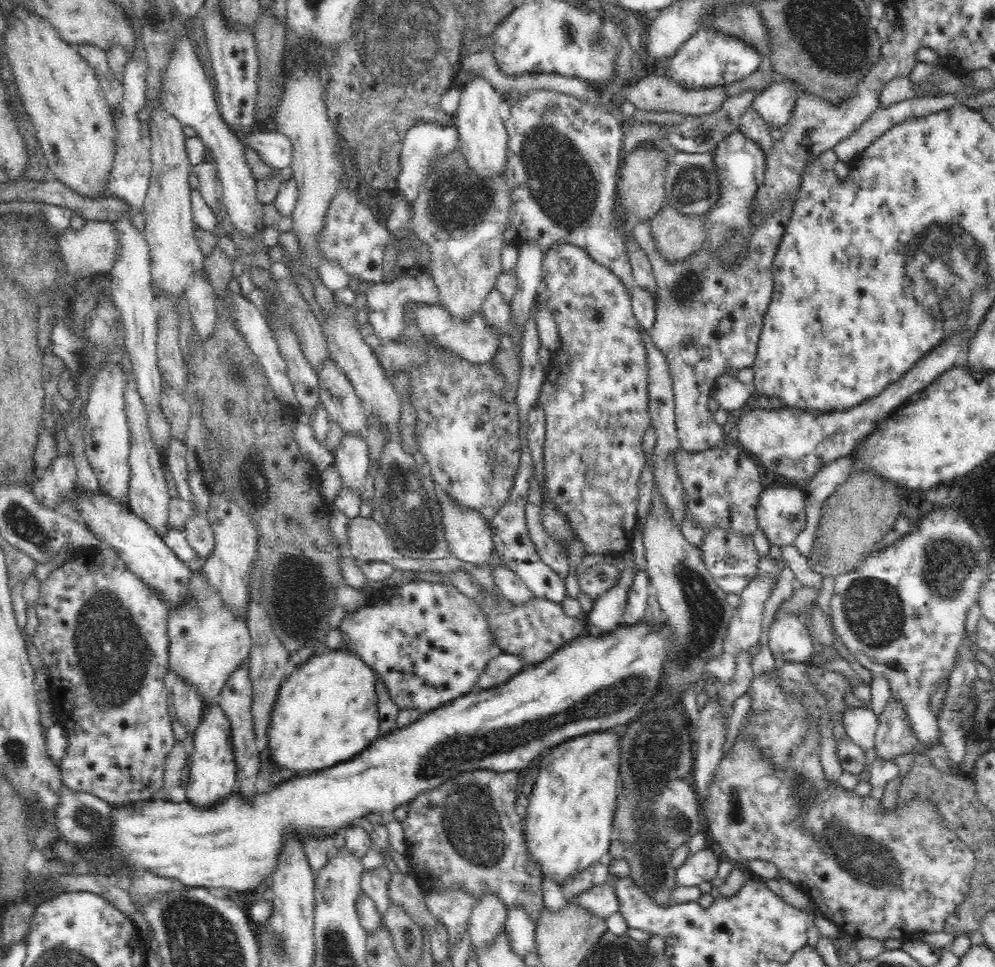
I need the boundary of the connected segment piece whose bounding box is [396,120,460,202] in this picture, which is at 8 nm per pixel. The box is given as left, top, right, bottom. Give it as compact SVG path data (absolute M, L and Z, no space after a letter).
M418 122L414 128L410 128L406 132L400 156L398 157L399 174L397 176L398 192L408 200L413 202L414 198L418 196L418 186L423 182L423 179L428 175L428 170L432 163L436 160L438 154L448 156L452 150L457 148L459 144L459 130L453 124L448 126L440 126L440 124L432 124L432 122Z

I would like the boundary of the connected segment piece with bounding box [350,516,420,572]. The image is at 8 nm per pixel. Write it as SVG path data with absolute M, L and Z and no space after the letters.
M354 518L350 520L350 554L358 562L384 562L394 569L416 570L420 572L420 560L405 558L396 549L391 535L373 518Z

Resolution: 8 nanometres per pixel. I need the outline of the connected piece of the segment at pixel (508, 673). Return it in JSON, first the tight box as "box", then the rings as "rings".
{"box":[474,653,522,690],"rings":[[[494,653],[484,664],[482,672],[474,680],[474,690],[497,687],[509,681],[521,670],[522,663],[518,657],[508,653]]]}

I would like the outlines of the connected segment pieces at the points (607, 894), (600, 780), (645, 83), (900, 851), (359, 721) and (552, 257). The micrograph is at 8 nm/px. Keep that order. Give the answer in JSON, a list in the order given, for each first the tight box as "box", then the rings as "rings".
[{"box":[576,874,622,918],"rings":[[[606,874],[602,882],[595,883],[585,893],[576,897],[577,901],[588,910],[602,918],[608,918],[614,912],[620,910],[620,901],[617,888],[622,881]]]},{"box":[525,728,621,881],"rings":[[[610,728],[566,739],[548,750],[533,791],[528,796],[525,831],[530,850],[541,864],[541,870],[549,872],[556,881],[592,862],[605,859],[609,854],[612,833],[616,830],[614,816],[617,816],[618,794],[621,792],[621,782],[618,784],[620,762],[620,736]]]},{"box":[622,73,726,116],"rings":[[[660,73],[644,78],[638,86],[632,86],[632,88],[626,86],[622,94],[642,113],[678,113],[680,116],[698,116],[712,112],[718,108],[718,102],[722,102],[726,97],[718,87],[716,90],[683,88],[683,86],[677,86],[675,80],[669,80],[666,75]]]},{"box":[702,662,976,944],"rings":[[[807,662],[802,663],[786,663],[776,664],[774,668],[774,684],[778,685],[778,690],[782,693],[783,700],[798,704],[799,708],[804,711],[807,718],[807,728],[804,736],[794,742],[794,746],[790,748],[788,757],[778,759],[776,755],[769,750],[768,746],[762,746],[757,741],[756,734],[753,734],[753,726],[756,724],[760,711],[757,707],[752,707],[745,715],[741,722],[738,735],[730,750],[722,754],[719,759],[718,766],[712,771],[710,781],[706,782],[706,794],[703,797],[702,808],[708,819],[710,832],[713,838],[725,851],[726,856],[735,862],[736,865],[744,865],[752,862],[752,860],[767,860],[774,862],[782,871],[785,880],[793,887],[801,889],[806,893],[810,900],[815,903],[817,913],[821,913],[824,917],[832,920],[844,934],[850,934],[854,938],[862,938],[869,936],[876,940],[899,940],[901,944],[912,941],[912,938],[923,936],[924,934],[932,934],[932,932],[942,932],[945,930],[947,918],[962,904],[964,897],[969,889],[970,879],[976,866],[975,852],[962,840],[958,833],[949,827],[948,822],[941,813],[937,802],[932,802],[928,796],[916,796],[921,791],[912,792],[908,798],[899,798],[896,806],[892,808],[884,808],[880,798],[873,796],[860,796],[855,789],[843,788],[839,782],[830,782],[826,777],[823,764],[821,763],[821,729],[823,718],[826,711],[829,710],[829,690],[821,686],[816,678],[813,678],[811,669]]]},{"box":[268,645,381,773],"rings":[[[345,645],[340,649],[328,648],[314,652],[304,663],[292,667],[282,681],[273,706],[273,718],[268,732],[271,737],[268,746],[271,759],[278,766],[297,773],[318,772],[360,754],[381,733],[376,690],[378,677],[379,672],[359,652],[354,652]]]},{"box":[540,239,649,558],"rings":[[[560,239],[559,242],[552,242],[546,248],[543,258],[543,276],[541,289],[546,299],[546,307],[552,312],[554,320],[558,325],[562,344],[556,354],[552,354],[550,365],[547,368],[547,379],[543,382],[542,392],[540,391],[540,402],[545,411],[545,444],[543,447],[545,459],[545,480],[549,491],[549,496],[553,503],[560,509],[560,512],[569,520],[573,529],[585,545],[587,555],[604,555],[609,558],[617,558],[622,552],[630,548],[636,523],[636,508],[639,500],[637,494],[638,478],[644,466],[646,457],[641,447],[644,432],[649,429],[648,416],[646,412],[647,396],[647,376],[646,363],[644,363],[644,348],[642,337],[638,334],[638,325],[635,324],[635,314],[628,301],[626,293],[622,288],[622,283],[605,266],[598,264],[595,258],[585,247],[578,246],[577,243]]]}]

